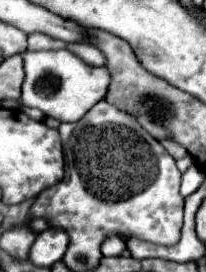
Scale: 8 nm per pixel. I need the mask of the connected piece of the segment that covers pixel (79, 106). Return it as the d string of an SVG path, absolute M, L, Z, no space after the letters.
M69 50L23 52L23 60L25 60L25 82L21 104L39 108L45 116L57 118L61 122L79 120L91 106L103 100L111 80L107 68L89 66Z

